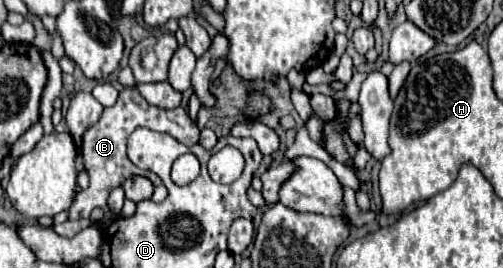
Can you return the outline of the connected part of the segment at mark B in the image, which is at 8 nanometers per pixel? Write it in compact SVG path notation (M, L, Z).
M125 87L121 93L119 93L119 99L113 107L105 107L103 109L103 115L101 119L85 131L83 135L83 161L85 161L85 171L89 173L89 189L85 193L79 193L75 203L71 205L69 209L69 219L81 219L81 217L89 217L89 213L95 209L95 207L101 207L105 209L107 207L107 197L109 193L119 187L127 177L133 177L133 175L141 175L141 177L147 177L155 187L161 185L161 179L151 173L151 171L143 171L139 169L137 165L133 165L127 157L127 139L129 135L139 127L147 127L147 129L153 129L153 131L159 131L159 133L167 133L171 137L175 137L179 143L191 147L199 141L199 129L197 125L189 119L189 115L185 113L183 107L175 107L175 109L161 109L161 107L155 107L151 103L147 103L141 93L135 89L135 87Z

